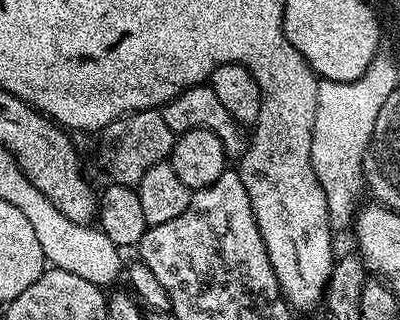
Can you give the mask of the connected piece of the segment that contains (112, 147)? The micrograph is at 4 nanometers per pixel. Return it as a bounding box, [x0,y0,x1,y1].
[101,109,176,187]

